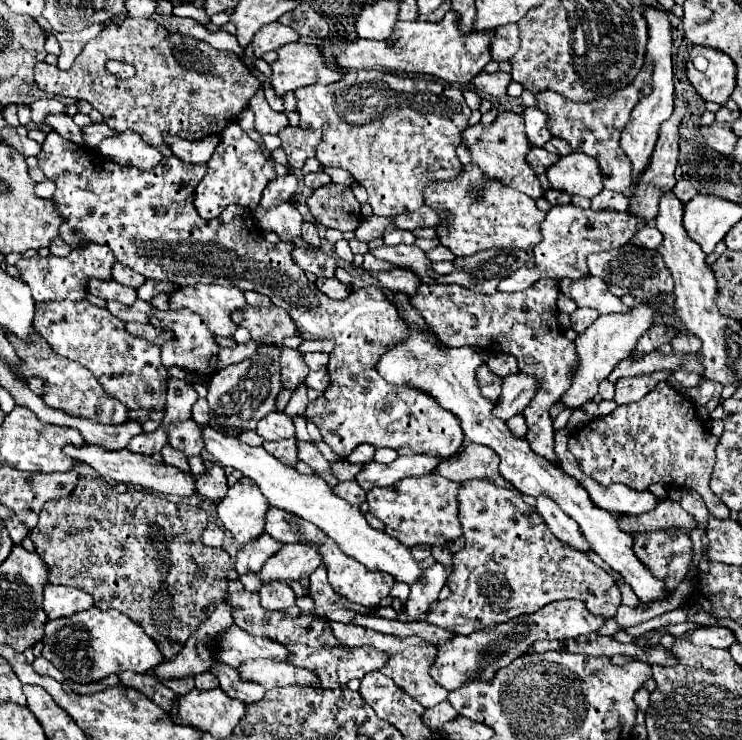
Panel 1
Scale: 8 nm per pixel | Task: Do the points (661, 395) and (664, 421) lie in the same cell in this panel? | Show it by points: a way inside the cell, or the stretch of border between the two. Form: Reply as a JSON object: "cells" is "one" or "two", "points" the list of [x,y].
{"cells":"one","points":[[663,408]]}

